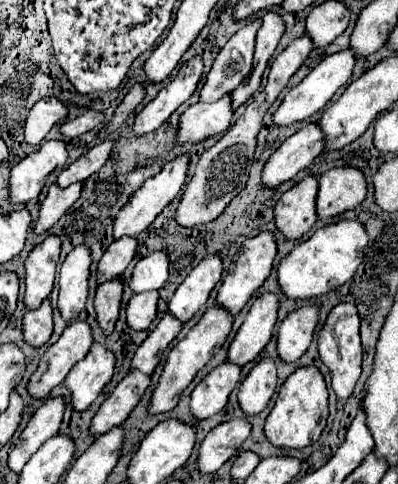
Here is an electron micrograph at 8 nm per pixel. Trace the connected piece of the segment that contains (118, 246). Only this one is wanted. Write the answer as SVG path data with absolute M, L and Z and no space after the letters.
M122 236L120 240L112 242L108 246L108 250L104 252L104 256L100 258L98 268L96 268L98 284L120 278L122 272L126 270L126 266L130 264L130 260L132 260L132 256L136 252L136 246L138 246L136 238L130 238L130 236Z

